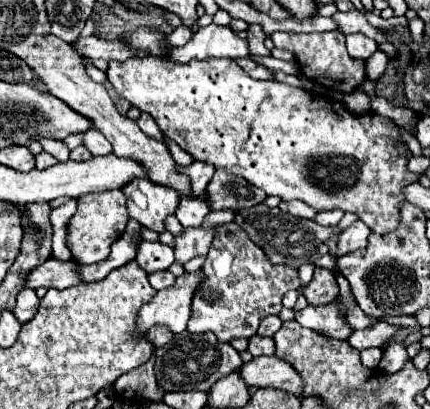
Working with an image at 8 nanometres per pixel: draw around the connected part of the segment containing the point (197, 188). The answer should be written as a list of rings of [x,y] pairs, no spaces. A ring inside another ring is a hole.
[[[193,161],[191,165],[187,165],[187,167],[175,167],[179,173],[183,173],[183,175],[187,175],[189,177],[189,181],[191,181],[191,195],[195,195],[195,197],[199,197],[199,195],[203,195],[203,191],[205,191],[205,187],[207,187],[207,183],[211,181],[211,175],[213,175],[213,171],[215,171],[215,167],[211,167],[211,165],[207,165],[207,163],[203,163],[203,161]]]

